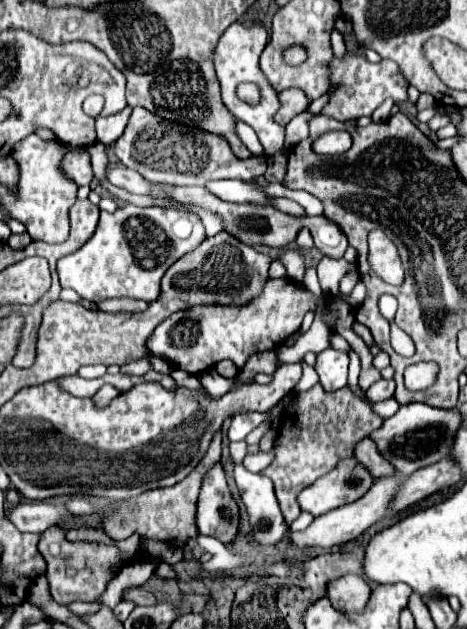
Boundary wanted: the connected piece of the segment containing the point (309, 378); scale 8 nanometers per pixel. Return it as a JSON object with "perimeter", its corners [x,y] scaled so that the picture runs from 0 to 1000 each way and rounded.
{"perimeter":[[[645,572],[642,577],[649,585],[649,595],[636,614],[632,615],[634,623],[655,622],[683,607],[683,601],[672,583],[655,579],[651,572]]]}

